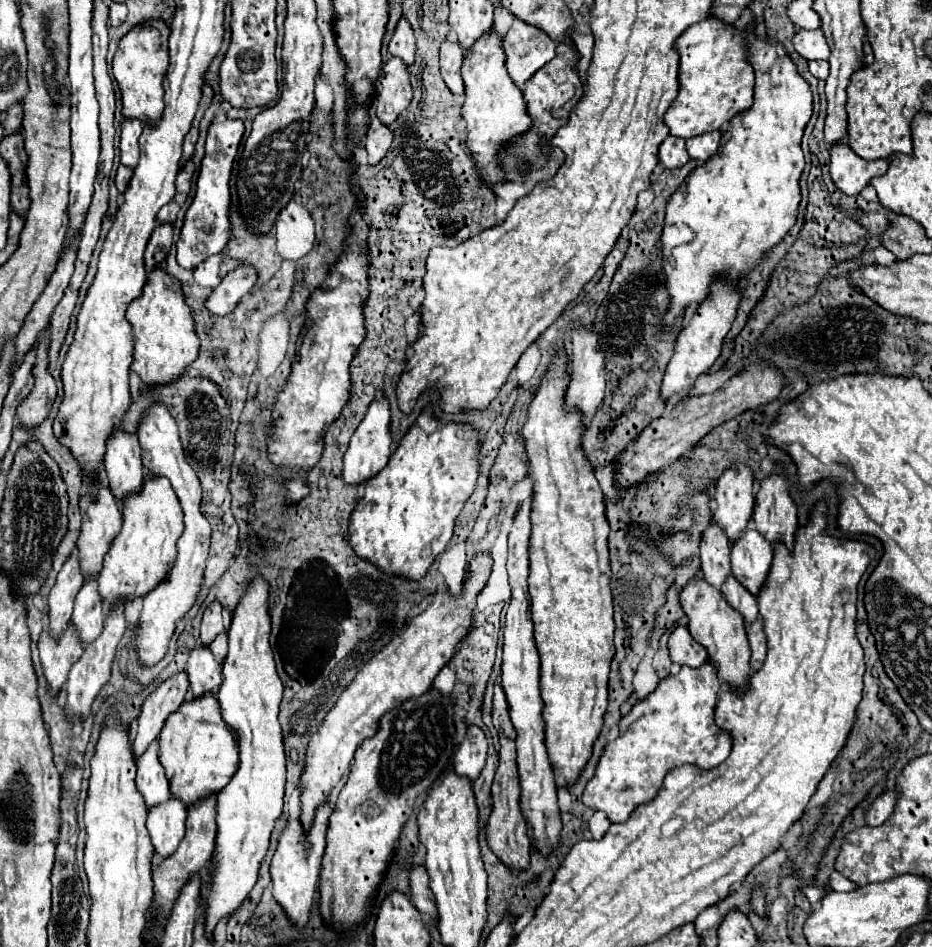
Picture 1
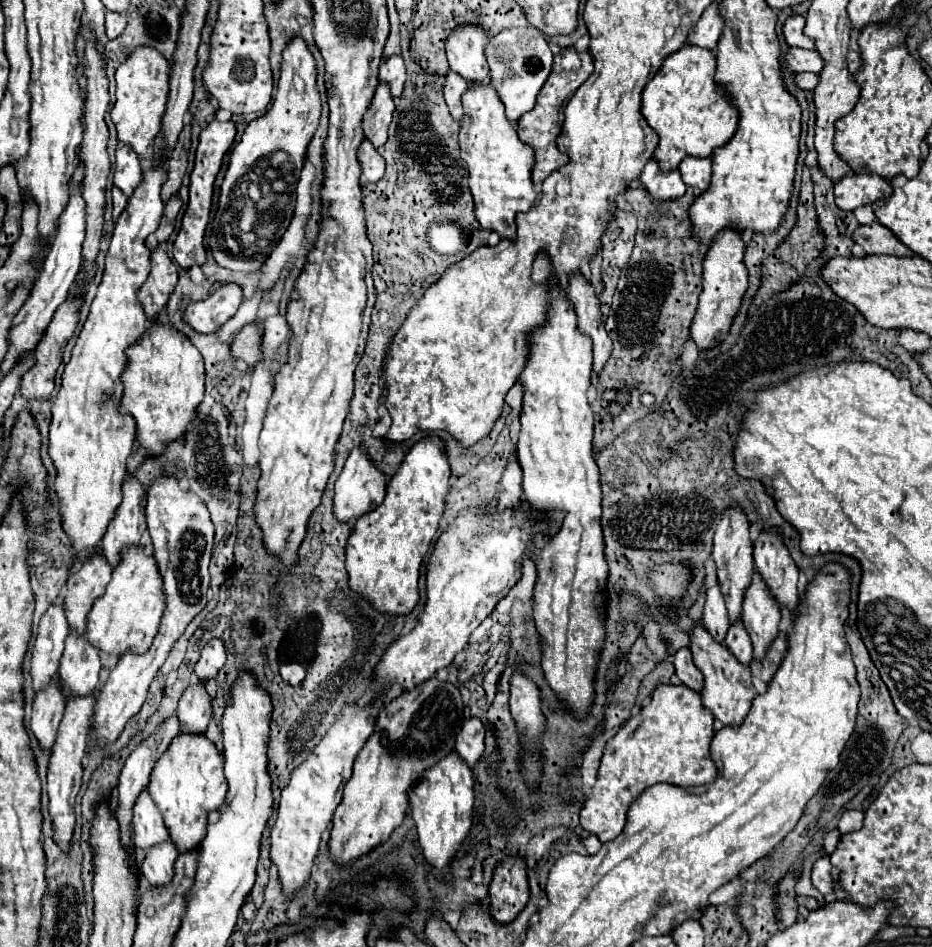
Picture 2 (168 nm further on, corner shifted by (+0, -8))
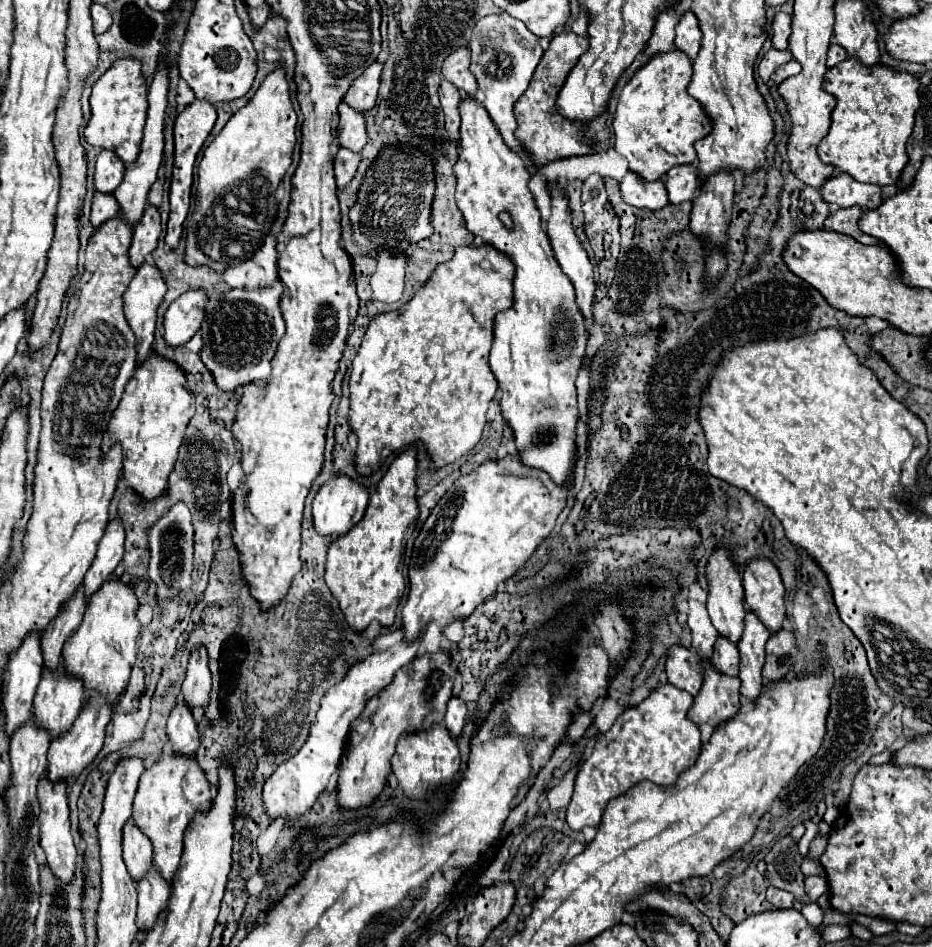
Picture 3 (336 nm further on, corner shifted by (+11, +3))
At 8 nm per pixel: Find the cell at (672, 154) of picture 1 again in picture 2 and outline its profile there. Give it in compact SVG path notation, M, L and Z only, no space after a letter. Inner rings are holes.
M649 161L641 175L639 181L643 185L643 189L657 201L669 201L669 199L679 199L685 193L685 185L679 177L679 169L677 173L659 173L659 165L655 165L655 161Z

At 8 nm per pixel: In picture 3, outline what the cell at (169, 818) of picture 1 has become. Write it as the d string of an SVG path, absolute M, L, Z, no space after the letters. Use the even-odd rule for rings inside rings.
M150 868L148 874L138 882L138 928L150 930L160 914L166 908L170 896L170 882L156 870Z

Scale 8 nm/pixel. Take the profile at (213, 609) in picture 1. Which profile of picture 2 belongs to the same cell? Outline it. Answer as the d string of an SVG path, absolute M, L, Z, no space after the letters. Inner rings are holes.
M213 639L201 651L201 657L195 665L195 677L201 683L207 683L209 679L217 677L223 665L225 665L225 647L219 639Z

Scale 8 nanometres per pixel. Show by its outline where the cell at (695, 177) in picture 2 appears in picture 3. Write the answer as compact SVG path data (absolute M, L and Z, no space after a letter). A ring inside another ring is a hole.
M692 164L684 166L674 166L672 170L666 172L666 190L668 190L668 200L672 204L680 204L684 200L692 200L694 192L698 188L698 176L694 172L696 168Z

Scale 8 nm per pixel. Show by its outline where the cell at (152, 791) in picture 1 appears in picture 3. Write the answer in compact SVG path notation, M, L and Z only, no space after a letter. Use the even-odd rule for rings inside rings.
M132 818L124 824L122 834L124 834L124 862L134 882L138 882L144 876L144 872L152 866L152 842L148 842L148 836L140 832Z

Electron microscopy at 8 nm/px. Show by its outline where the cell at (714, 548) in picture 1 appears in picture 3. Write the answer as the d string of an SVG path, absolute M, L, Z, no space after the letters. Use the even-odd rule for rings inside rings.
M690 600L690 610L688 610L688 626L692 630L692 646L700 656L712 656L712 646L718 638L718 630L712 626L706 604Z

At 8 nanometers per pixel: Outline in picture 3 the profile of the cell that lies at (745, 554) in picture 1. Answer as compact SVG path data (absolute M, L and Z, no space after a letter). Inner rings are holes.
M752 610L746 612L744 618L744 634L738 642L740 650L740 692L748 698L754 700L760 690L762 690L762 666L764 666L764 644L768 640L768 628L760 624L760 618L752 614Z

